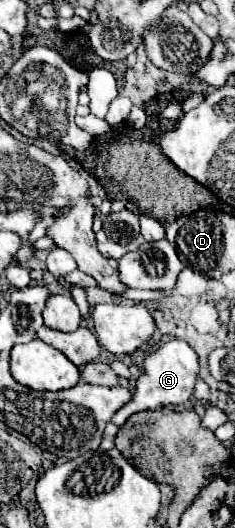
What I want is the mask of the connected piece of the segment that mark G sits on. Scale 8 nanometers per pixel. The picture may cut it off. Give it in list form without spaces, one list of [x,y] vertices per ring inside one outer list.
[[[170,338],[158,350],[148,354],[144,368],[146,368],[144,374],[136,382],[136,392],[132,396],[132,402],[128,402],[126,406],[118,410],[111,419],[111,422],[118,427],[122,426],[132,414],[142,412],[142,410],[156,410],[164,404],[174,404],[174,406],[186,404],[194,392],[200,364],[198,364],[198,354],[188,342]]]

